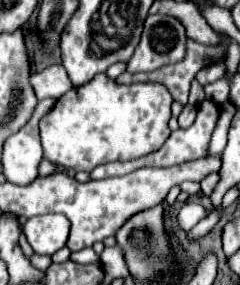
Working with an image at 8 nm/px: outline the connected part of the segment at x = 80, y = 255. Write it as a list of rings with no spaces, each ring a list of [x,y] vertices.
[[[84,248],[84,250],[78,250],[78,252],[72,252],[70,254],[70,260],[72,262],[78,262],[78,264],[90,264],[90,262],[100,262],[100,258],[94,254],[92,248]]]

